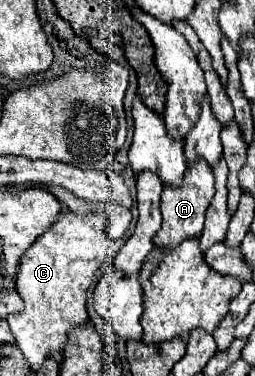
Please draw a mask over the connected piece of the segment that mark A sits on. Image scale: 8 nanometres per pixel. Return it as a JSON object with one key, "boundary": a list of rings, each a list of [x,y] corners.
{"boundary":[[[197,158],[185,170],[185,176],[183,176],[183,180],[181,180],[179,186],[169,186],[167,184],[163,188],[163,192],[167,192],[167,194],[161,194],[163,224],[157,230],[157,234],[155,234],[155,246],[157,248],[161,248],[163,252],[167,252],[167,250],[171,250],[171,246],[177,246],[183,240],[201,234],[203,222],[205,222],[205,210],[211,204],[211,198],[215,194],[213,184],[215,184],[215,178],[213,178],[211,166],[203,158]]]}

